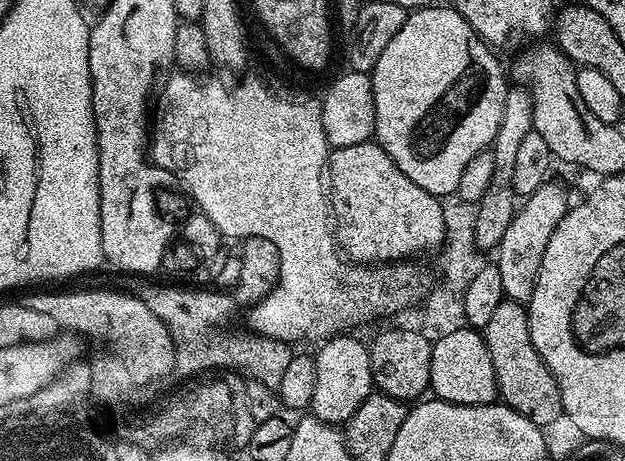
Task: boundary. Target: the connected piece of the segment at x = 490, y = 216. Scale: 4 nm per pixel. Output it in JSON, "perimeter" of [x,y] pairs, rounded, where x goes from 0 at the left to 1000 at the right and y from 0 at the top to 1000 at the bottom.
{"perimeter":[[[837,189],[814,191],[810,206],[810,232],[803,232],[803,267],[797,275],[797,293],[787,304],[786,328],[790,336],[790,373],[786,380],[784,397],[778,403],[778,414],[771,432],[762,438],[763,473],[760,477],[758,510],[762,512],[762,531],[773,544],[792,542],[794,529],[810,510],[810,492],[816,492],[816,475],[822,475],[829,451],[826,416],[822,414],[822,345],[842,293],[848,293],[854,282],[851,278],[851,204]]]}

